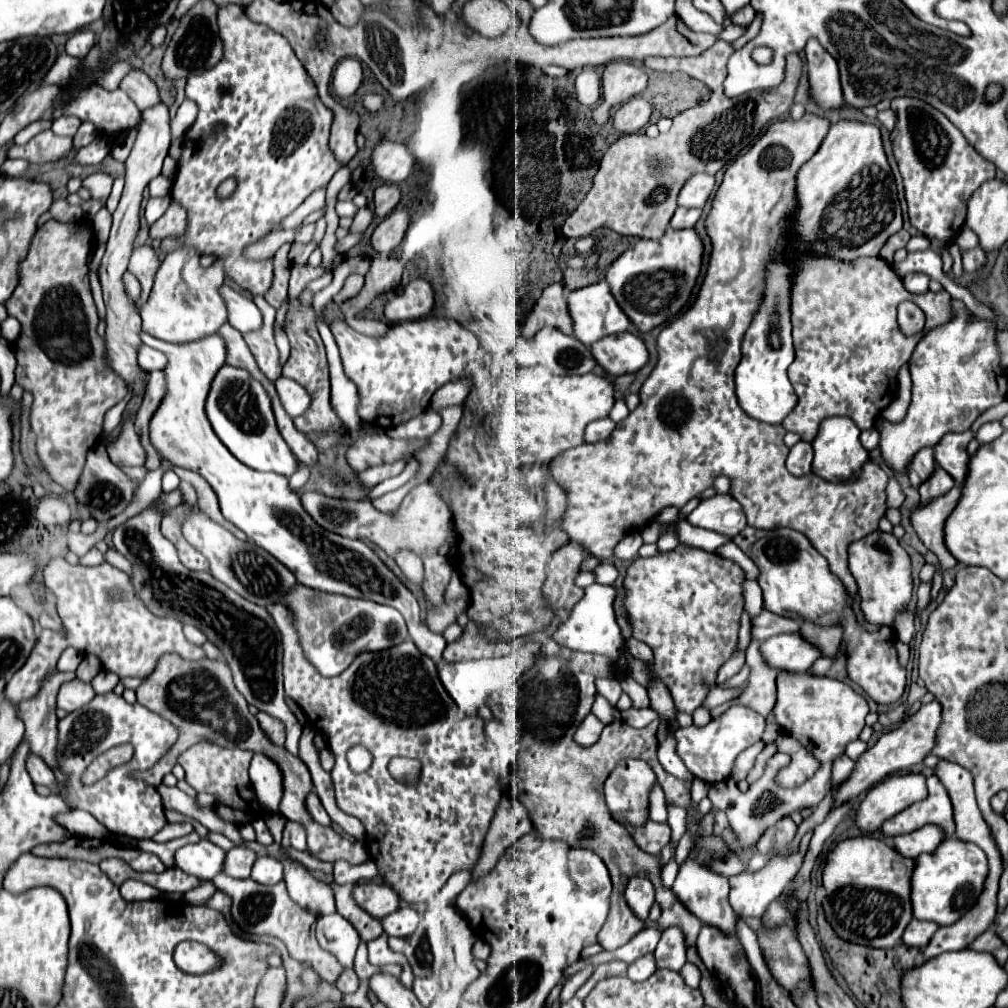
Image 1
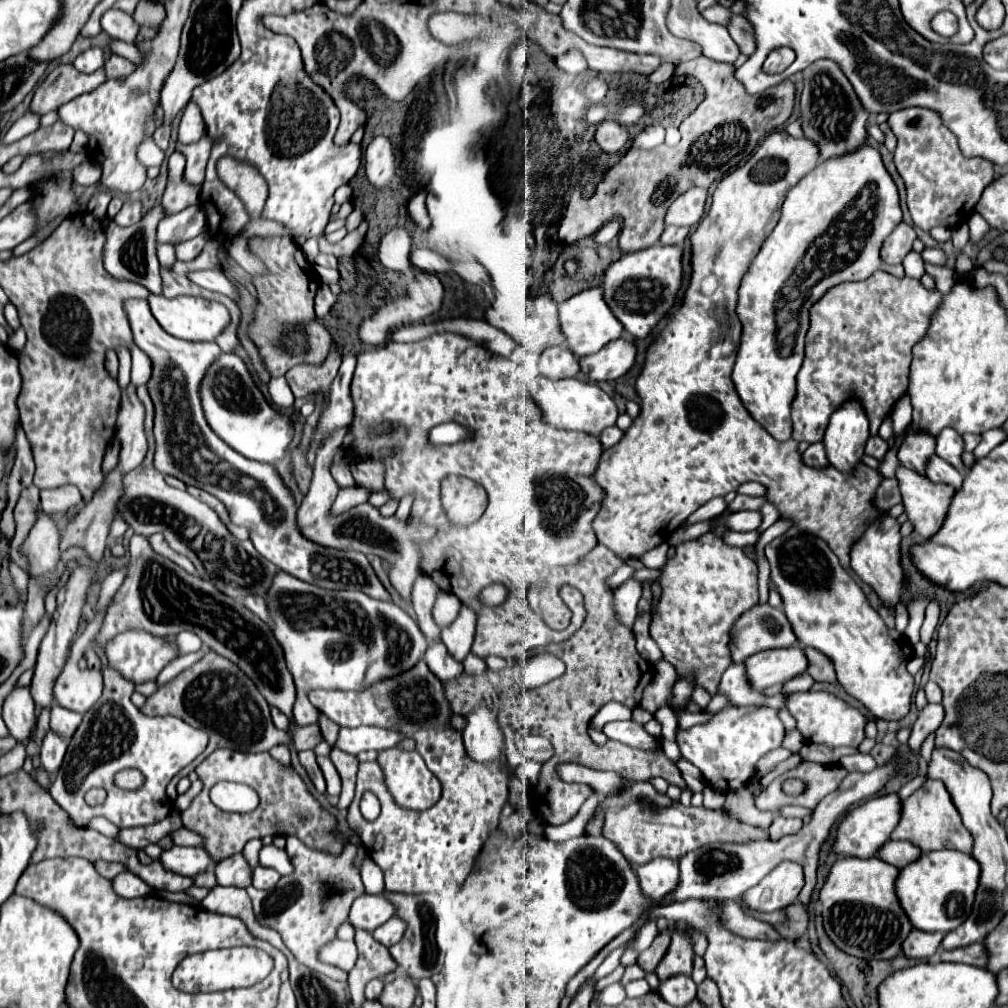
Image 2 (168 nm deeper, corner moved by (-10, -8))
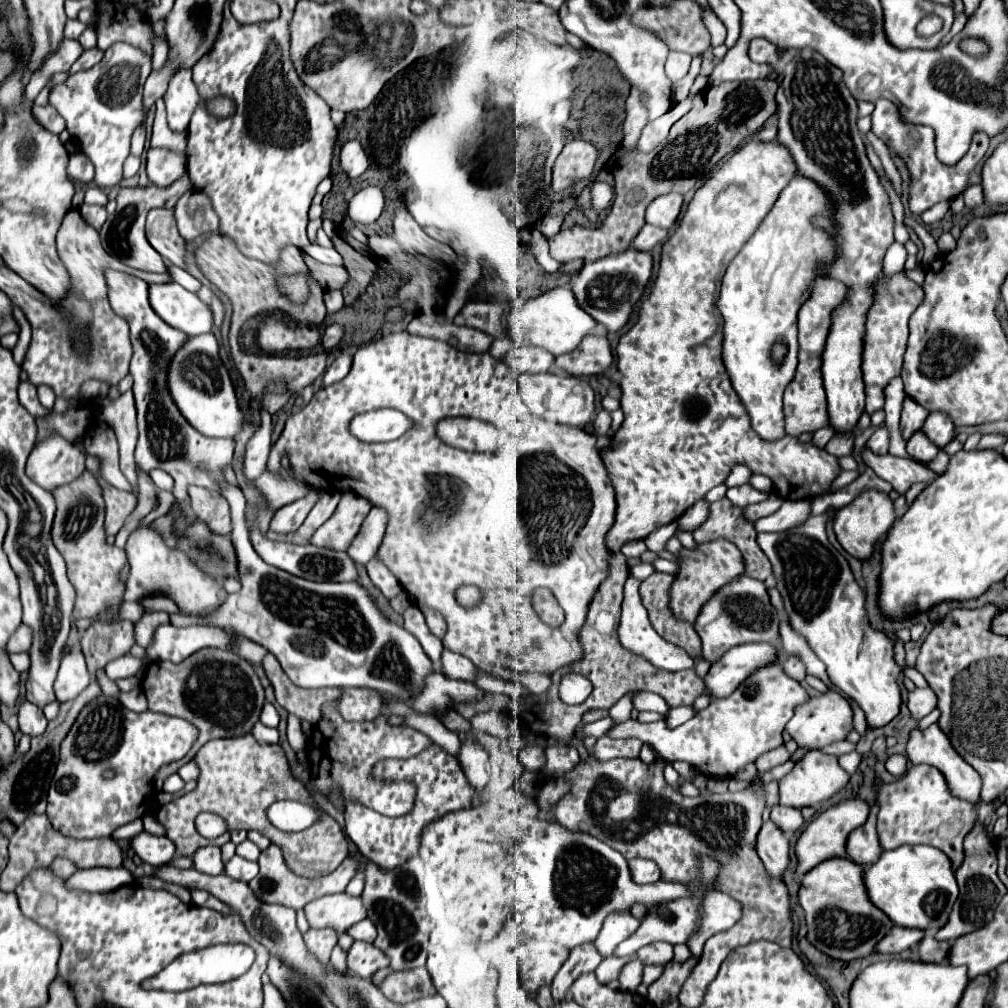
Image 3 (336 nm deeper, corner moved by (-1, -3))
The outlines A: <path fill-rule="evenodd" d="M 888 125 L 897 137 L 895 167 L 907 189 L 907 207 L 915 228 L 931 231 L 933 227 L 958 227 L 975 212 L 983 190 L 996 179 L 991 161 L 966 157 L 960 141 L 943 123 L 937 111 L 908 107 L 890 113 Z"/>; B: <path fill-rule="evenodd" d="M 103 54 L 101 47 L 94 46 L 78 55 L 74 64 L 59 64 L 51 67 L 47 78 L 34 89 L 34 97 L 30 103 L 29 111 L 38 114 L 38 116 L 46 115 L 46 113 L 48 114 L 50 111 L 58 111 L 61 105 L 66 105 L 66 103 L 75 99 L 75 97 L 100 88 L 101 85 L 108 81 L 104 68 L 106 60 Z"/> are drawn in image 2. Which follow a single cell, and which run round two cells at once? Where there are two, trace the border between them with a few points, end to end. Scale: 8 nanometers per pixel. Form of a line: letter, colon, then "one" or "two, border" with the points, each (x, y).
A: one
B: two, border (74, 64), (78, 70), (87, 73), (103, 66)

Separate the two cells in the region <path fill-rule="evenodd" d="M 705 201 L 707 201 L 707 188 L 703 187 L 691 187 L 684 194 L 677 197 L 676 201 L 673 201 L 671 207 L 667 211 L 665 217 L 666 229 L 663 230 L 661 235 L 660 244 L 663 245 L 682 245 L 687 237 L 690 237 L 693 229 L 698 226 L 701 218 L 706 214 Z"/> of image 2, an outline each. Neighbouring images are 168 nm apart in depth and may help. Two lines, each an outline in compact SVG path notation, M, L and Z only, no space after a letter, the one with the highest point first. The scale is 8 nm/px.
M691 187L673 201L665 217L666 226L689 226L695 229L706 214L707 188Z
M666 226L661 235L660 244L663 245L682 245L687 237L690 237L693 229L689 226Z

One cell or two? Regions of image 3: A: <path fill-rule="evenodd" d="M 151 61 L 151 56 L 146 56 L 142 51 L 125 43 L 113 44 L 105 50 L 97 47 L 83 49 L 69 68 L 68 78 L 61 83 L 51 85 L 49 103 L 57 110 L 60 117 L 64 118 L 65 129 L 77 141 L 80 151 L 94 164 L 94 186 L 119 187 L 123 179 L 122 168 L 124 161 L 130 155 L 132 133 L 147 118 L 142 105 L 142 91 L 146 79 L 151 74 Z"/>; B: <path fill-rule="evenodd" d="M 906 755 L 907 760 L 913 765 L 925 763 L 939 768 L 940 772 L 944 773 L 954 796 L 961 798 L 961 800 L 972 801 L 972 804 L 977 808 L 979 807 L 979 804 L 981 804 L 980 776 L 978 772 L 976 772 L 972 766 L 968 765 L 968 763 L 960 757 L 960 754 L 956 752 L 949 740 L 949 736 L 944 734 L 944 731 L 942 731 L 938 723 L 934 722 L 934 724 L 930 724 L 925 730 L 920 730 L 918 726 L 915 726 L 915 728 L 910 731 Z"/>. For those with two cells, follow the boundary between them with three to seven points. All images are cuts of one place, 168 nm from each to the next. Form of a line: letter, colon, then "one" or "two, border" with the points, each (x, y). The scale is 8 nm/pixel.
A: two, border (103, 50), (102, 56), (97, 63), (86, 69), (69, 73)
B: one

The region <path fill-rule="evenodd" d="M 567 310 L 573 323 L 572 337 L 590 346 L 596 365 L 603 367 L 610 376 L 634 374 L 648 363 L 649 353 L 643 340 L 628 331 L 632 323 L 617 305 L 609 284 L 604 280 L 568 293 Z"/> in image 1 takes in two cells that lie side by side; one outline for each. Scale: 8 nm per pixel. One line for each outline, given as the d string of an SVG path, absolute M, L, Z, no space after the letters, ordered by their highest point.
M604 280L574 289L568 293L567 310L573 323L572 337L587 346L595 344L595 341L610 336L612 333L628 331L632 324L626 313L623 313L623 310L617 305L611 294L609 284Z
M629 331L612 333L590 346L596 365L603 367L610 376L634 374L649 360L643 340Z

